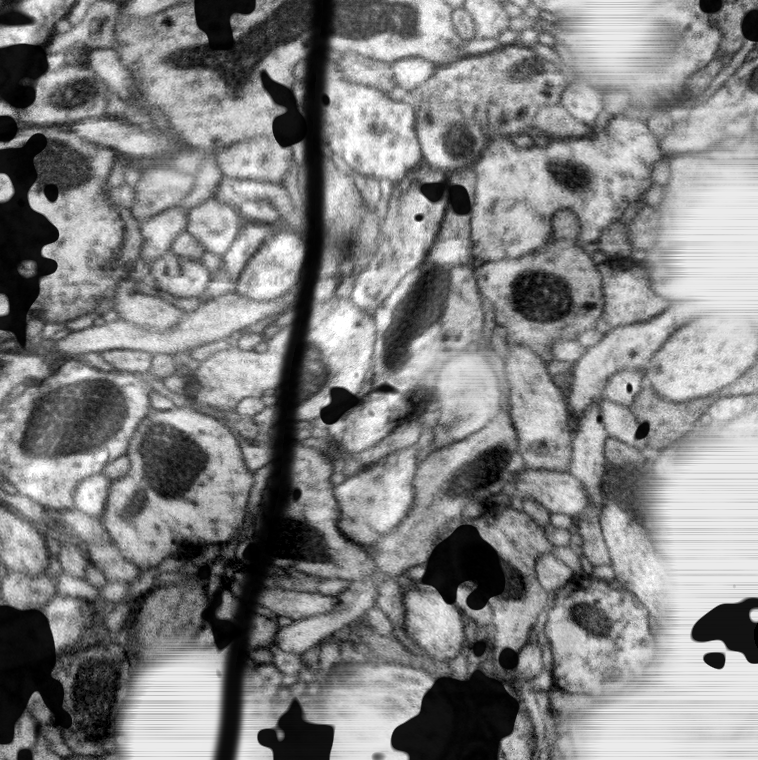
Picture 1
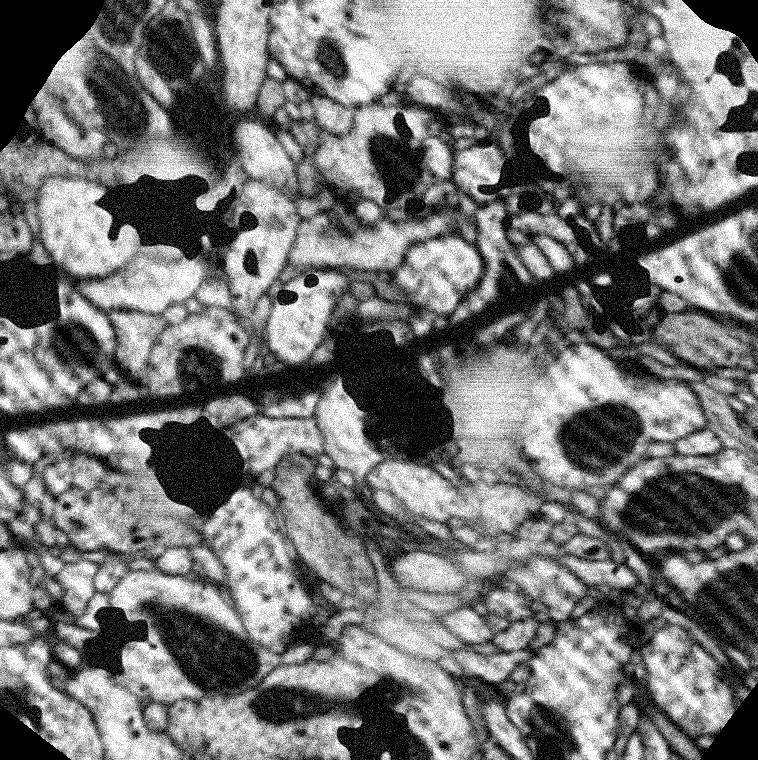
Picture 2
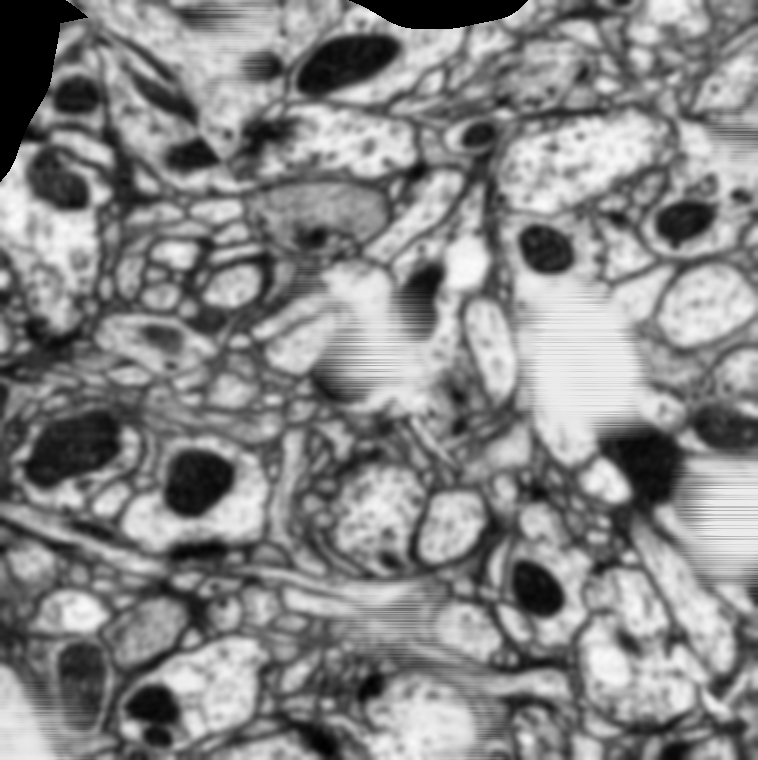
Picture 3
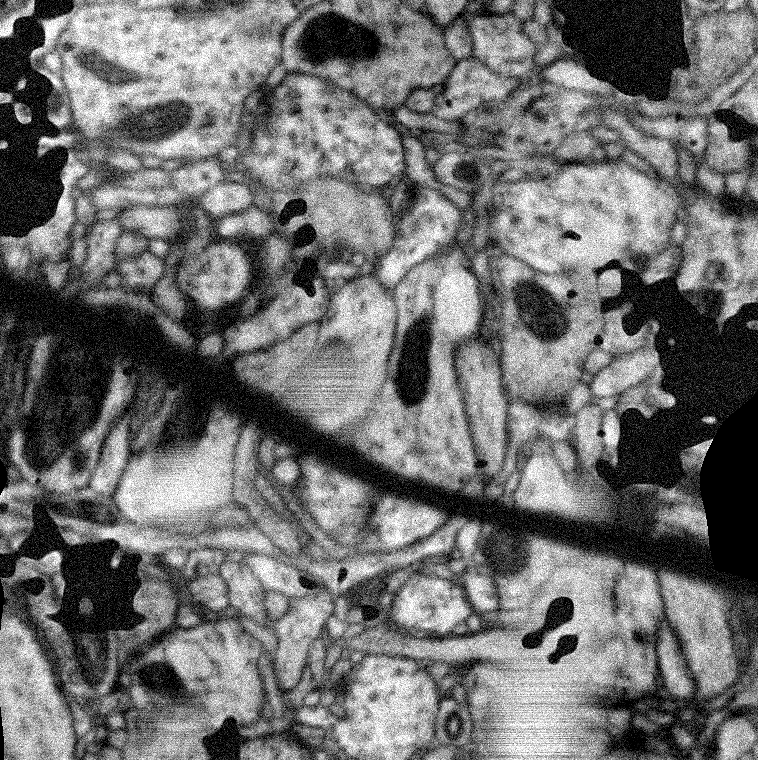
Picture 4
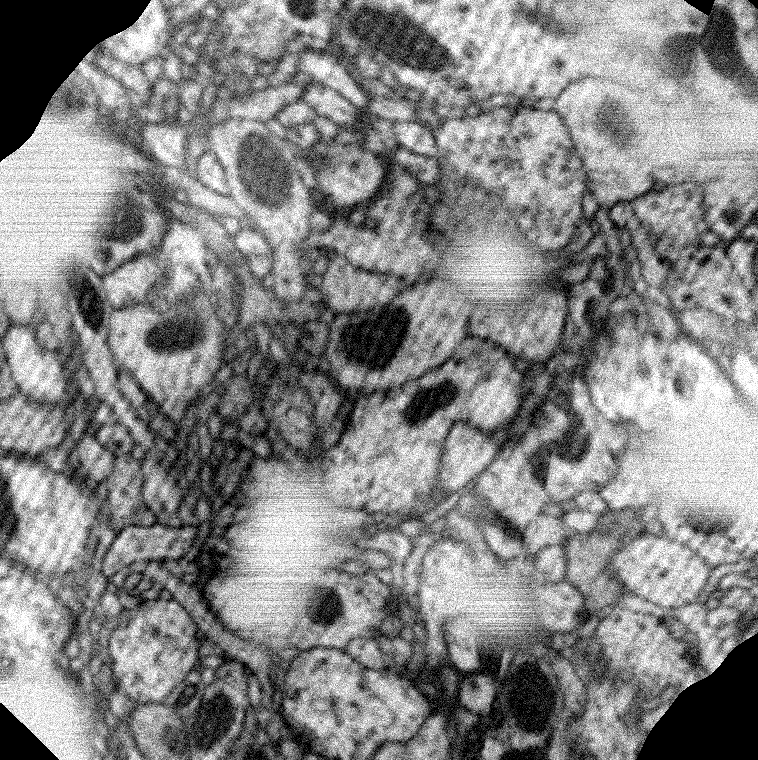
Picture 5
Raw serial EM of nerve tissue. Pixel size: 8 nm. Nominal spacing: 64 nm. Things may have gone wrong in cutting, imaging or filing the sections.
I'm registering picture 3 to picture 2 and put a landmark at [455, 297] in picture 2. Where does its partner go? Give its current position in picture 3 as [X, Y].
[433, 511]

